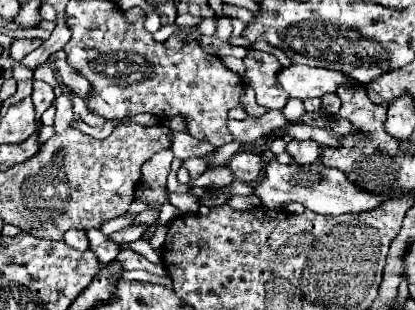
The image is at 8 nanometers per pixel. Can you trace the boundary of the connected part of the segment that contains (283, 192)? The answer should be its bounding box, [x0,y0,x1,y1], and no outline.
[254,160,384,216]

